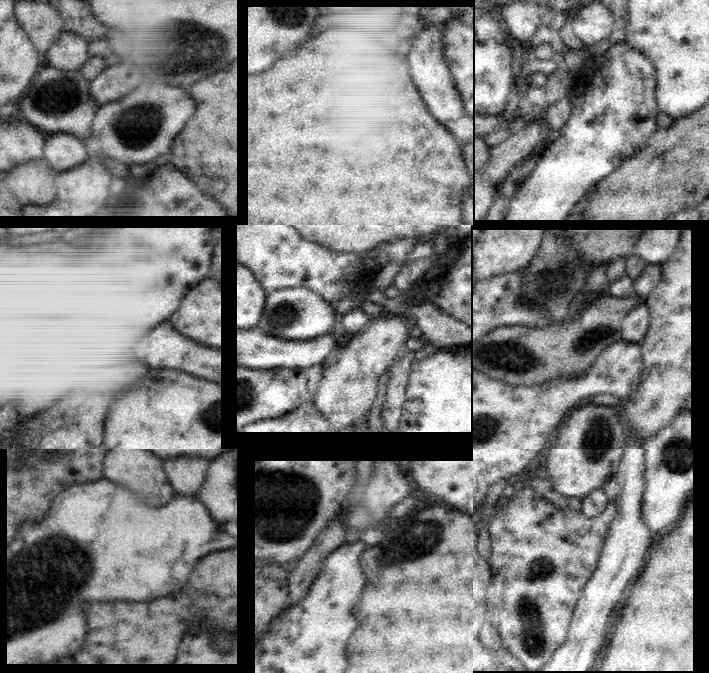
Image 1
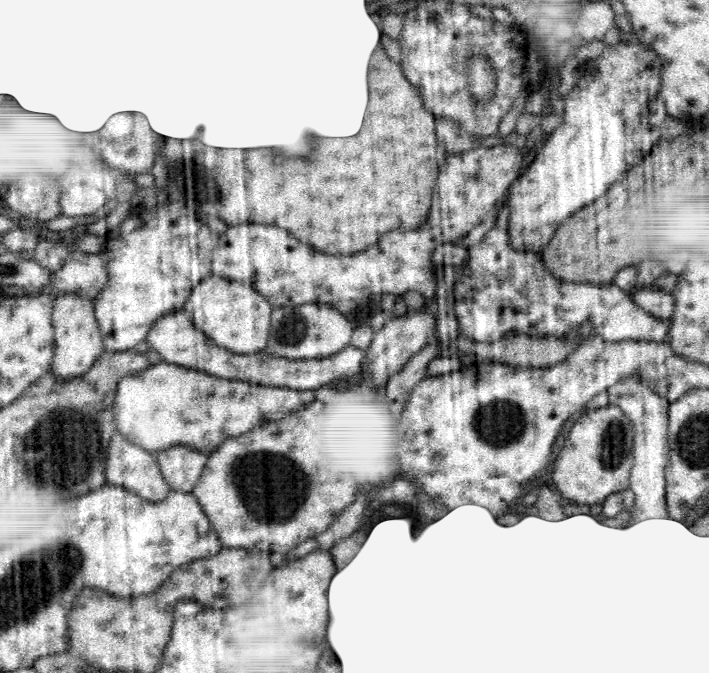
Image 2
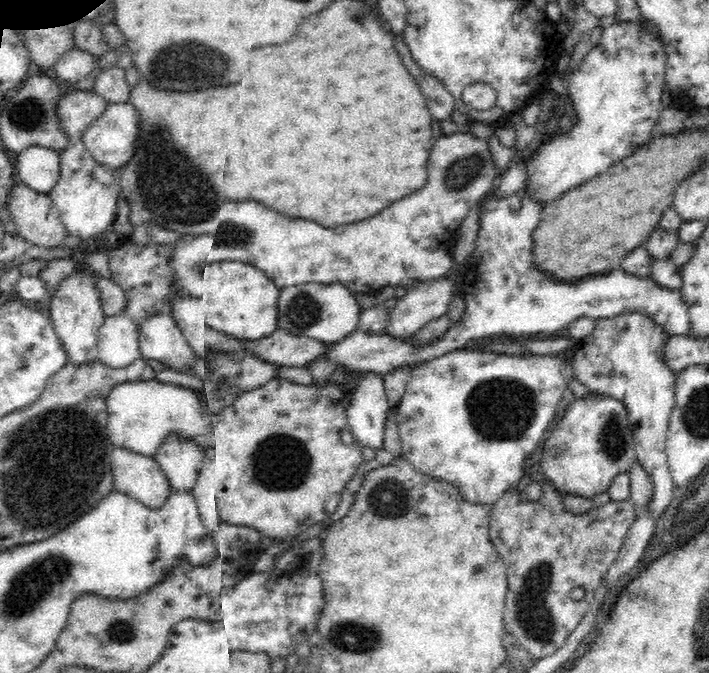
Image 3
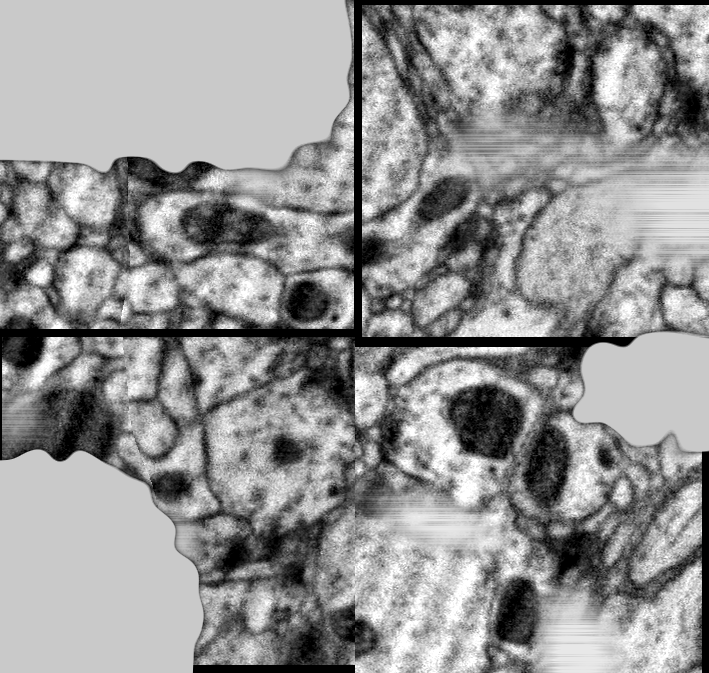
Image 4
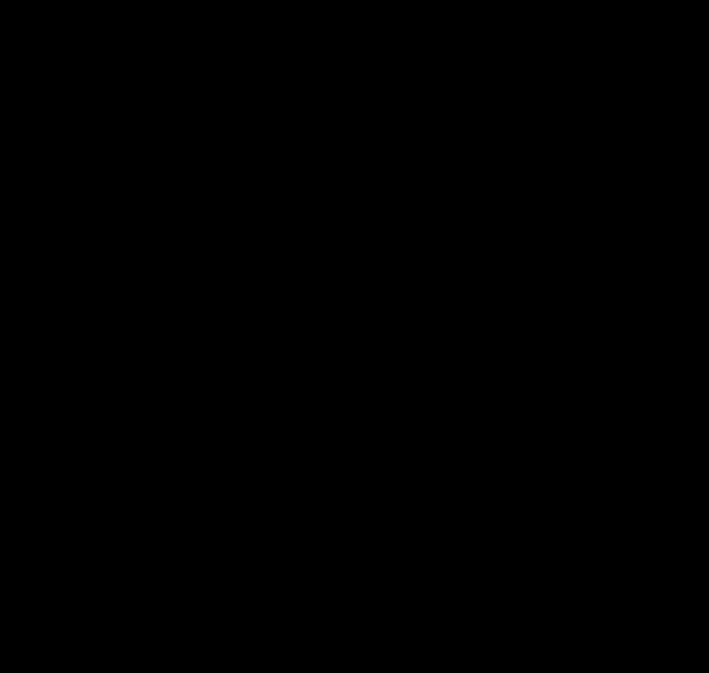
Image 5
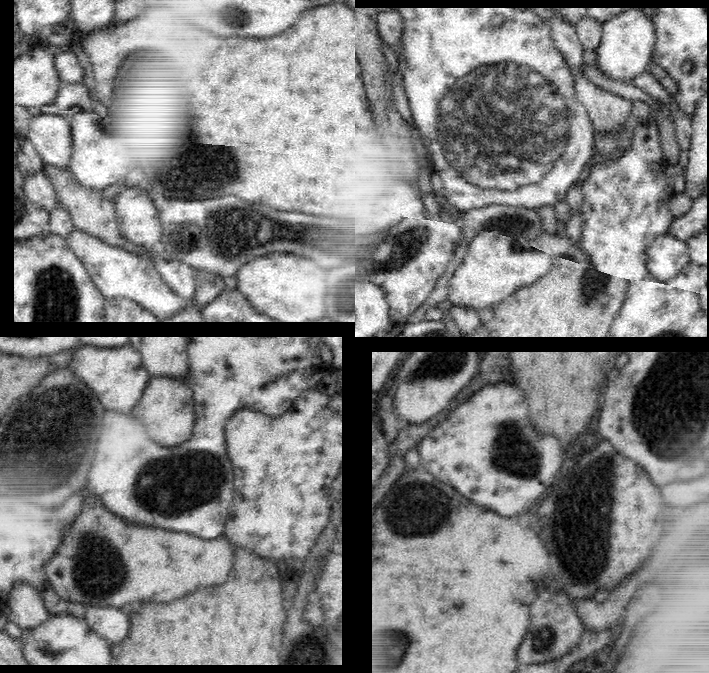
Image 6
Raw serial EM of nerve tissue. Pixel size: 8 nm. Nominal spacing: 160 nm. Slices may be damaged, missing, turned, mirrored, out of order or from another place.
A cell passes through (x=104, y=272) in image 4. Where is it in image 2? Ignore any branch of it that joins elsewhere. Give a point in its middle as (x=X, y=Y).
(x=78, y=345)

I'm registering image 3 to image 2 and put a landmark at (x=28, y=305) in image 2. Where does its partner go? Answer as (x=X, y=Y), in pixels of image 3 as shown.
(x=27, y=322)

